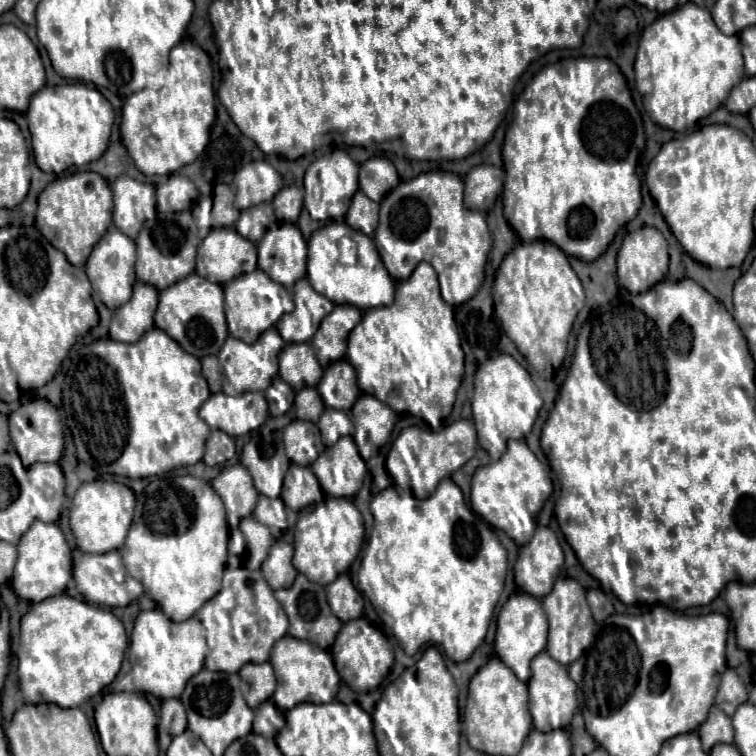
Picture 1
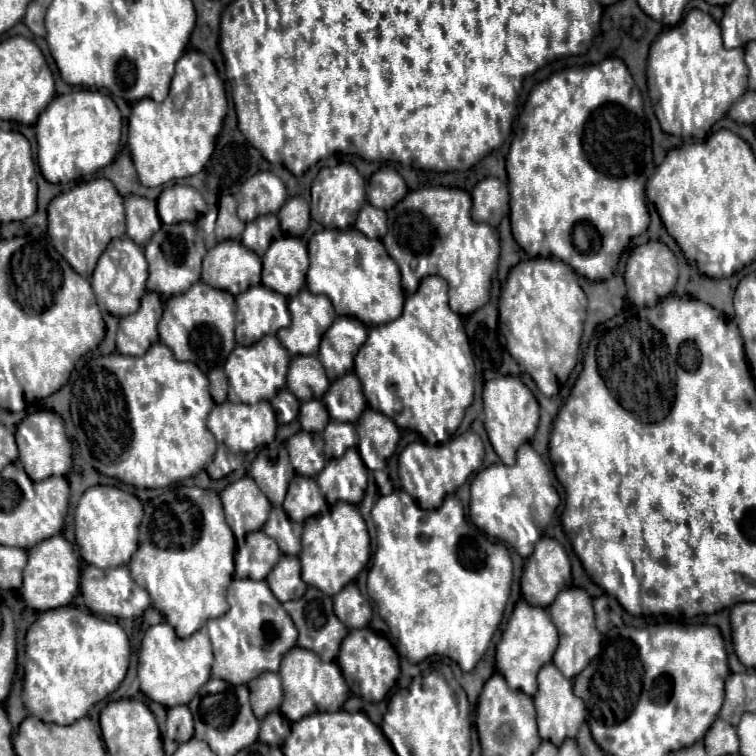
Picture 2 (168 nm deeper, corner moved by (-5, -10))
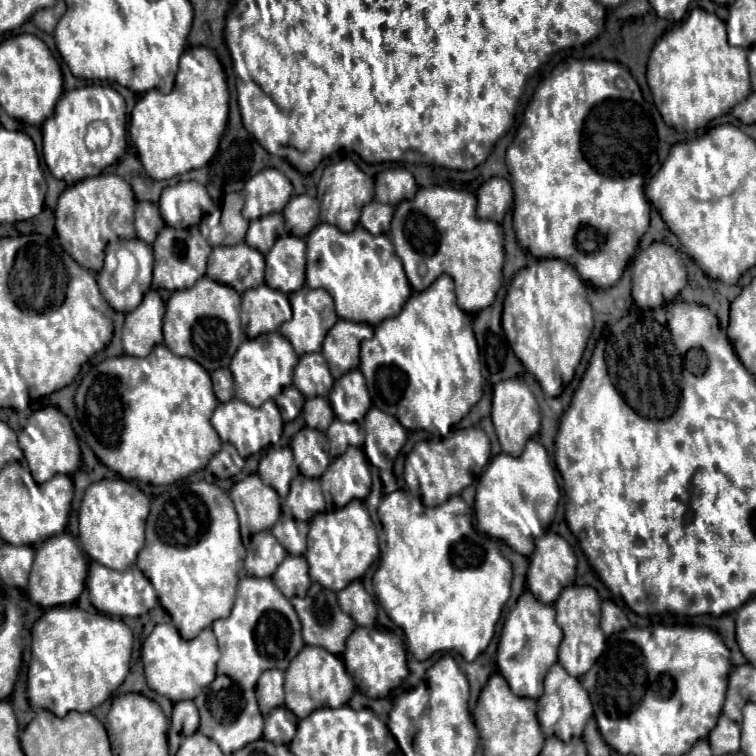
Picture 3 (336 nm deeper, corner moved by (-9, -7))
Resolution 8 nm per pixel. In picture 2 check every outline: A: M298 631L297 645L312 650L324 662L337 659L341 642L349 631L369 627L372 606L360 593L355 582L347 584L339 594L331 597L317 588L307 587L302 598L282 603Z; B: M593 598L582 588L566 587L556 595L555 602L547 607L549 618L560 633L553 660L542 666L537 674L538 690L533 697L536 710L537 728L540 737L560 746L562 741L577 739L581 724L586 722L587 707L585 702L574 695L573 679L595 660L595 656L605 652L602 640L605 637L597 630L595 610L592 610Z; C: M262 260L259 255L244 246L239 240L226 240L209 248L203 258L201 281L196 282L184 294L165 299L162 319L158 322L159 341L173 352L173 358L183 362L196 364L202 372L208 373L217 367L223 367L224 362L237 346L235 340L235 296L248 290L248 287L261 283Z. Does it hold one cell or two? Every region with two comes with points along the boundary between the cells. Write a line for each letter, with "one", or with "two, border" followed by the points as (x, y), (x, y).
A: two, border (333, 597), (332, 609), (349, 630)
B: two, border (551, 663), (565, 677), (572, 681)
C: two, border (200, 281), (218, 289), (224, 289), (234, 297)

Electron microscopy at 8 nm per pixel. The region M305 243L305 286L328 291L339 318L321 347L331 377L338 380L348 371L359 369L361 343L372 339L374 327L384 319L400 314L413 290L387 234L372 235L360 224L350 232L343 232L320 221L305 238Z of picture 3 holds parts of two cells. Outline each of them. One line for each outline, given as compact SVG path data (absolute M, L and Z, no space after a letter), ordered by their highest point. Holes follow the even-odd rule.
M320 221L305 238L305 243L305 286L328 291L340 319L375 327L384 319L399 315L413 294L404 266L387 234L372 235L360 224L350 232L343 232Z
M338 319L325 336L321 352L327 361L331 377L338 380L342 375L359 369L361 343L374 336L374 327L366 323Z

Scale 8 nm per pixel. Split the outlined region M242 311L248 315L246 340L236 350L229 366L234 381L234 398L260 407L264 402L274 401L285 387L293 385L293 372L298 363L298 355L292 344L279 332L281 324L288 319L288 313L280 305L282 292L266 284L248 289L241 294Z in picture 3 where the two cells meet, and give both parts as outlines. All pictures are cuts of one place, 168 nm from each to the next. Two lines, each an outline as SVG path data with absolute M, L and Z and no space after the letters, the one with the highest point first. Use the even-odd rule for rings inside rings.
M266 284L248 289L241 294L242 311L248 315L246 338L279 331L288 319L288 313L280 305L282 292Z
M279 331L246 338L232 356L229 366L234 381L234 398L252 407L260 407L267 401L275 403L284 388L293 385L298 358L292 344Z

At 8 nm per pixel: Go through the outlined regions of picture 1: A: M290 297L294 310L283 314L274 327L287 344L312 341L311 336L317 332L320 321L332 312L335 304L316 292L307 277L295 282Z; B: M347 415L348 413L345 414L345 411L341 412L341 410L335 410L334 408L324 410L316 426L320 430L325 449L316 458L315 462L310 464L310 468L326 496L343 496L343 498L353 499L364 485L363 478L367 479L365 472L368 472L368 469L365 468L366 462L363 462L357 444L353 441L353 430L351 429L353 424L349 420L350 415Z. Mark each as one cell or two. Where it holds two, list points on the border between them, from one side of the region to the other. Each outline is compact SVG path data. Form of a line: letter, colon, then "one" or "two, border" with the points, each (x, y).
A: one
B: two, border (351, 435), (342, 435), (333, 444), (325, 448)

